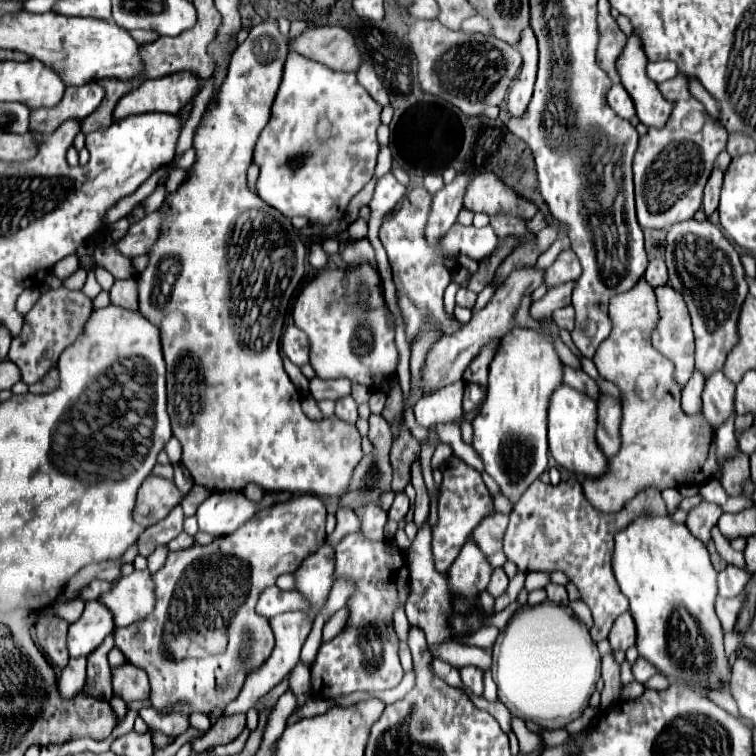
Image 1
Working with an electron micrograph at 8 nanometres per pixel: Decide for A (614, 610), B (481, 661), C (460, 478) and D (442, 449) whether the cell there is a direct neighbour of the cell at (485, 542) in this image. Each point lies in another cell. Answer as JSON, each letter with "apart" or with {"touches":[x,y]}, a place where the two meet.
{"A":{"touches":[505,532]},"B":"apart","C":{"touches":[480,523]},"D":"apart"}

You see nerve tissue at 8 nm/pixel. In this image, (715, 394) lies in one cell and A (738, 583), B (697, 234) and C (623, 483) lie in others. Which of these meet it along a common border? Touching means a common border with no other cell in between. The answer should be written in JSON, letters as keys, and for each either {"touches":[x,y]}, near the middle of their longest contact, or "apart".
{"A":"apart","B":{"touches":[714,373]},"C":{"touches":[708,421]}}

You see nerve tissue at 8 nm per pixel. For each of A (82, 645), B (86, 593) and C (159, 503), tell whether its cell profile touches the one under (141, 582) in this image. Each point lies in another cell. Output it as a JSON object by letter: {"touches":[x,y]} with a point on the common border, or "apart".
{"A":{"touches":[108,609]},"B":{"touches":[106,591]},"C":"apart"}

